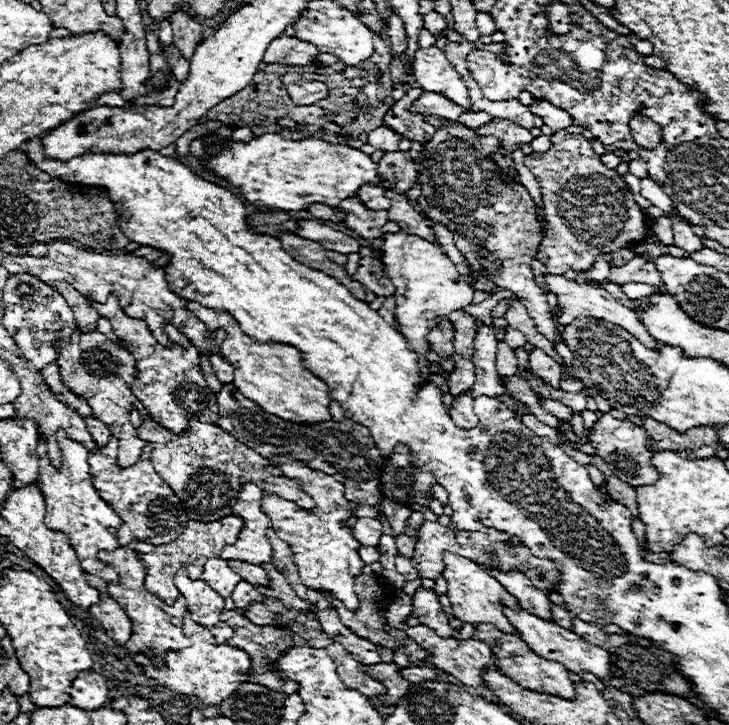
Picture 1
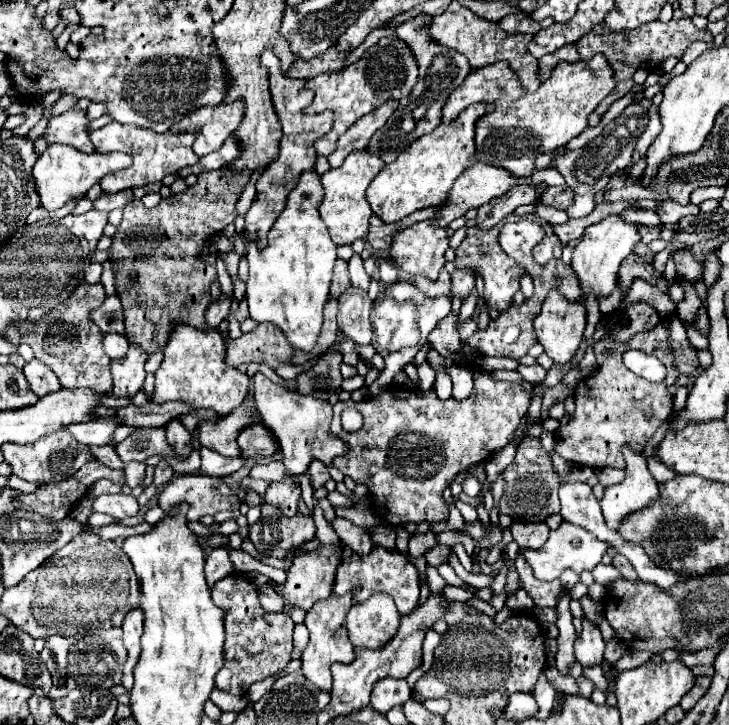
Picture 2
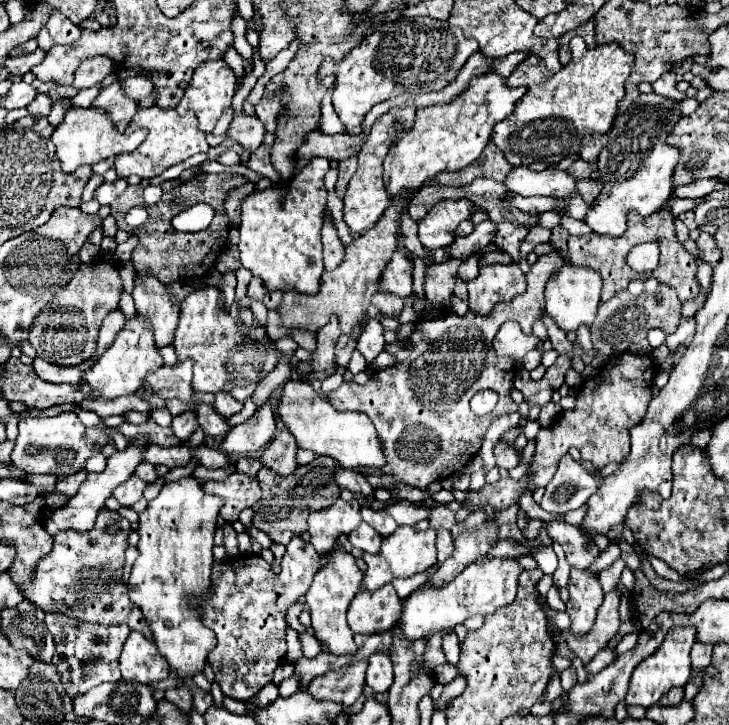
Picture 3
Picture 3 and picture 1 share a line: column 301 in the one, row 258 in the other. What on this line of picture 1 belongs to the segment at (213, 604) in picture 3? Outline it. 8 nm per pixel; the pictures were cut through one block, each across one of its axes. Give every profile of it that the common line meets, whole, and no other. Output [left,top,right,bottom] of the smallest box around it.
[524,130,650,272]

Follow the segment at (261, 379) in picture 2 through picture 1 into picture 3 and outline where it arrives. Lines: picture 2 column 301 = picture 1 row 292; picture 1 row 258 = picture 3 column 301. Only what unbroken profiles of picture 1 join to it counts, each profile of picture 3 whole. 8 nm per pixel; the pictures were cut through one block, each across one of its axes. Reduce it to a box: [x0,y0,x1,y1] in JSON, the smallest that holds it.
[276,380,384,470]

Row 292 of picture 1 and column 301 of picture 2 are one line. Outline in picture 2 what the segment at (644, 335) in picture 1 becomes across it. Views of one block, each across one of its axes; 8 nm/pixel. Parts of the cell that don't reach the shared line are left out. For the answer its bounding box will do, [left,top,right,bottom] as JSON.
[274,546,342,612]

